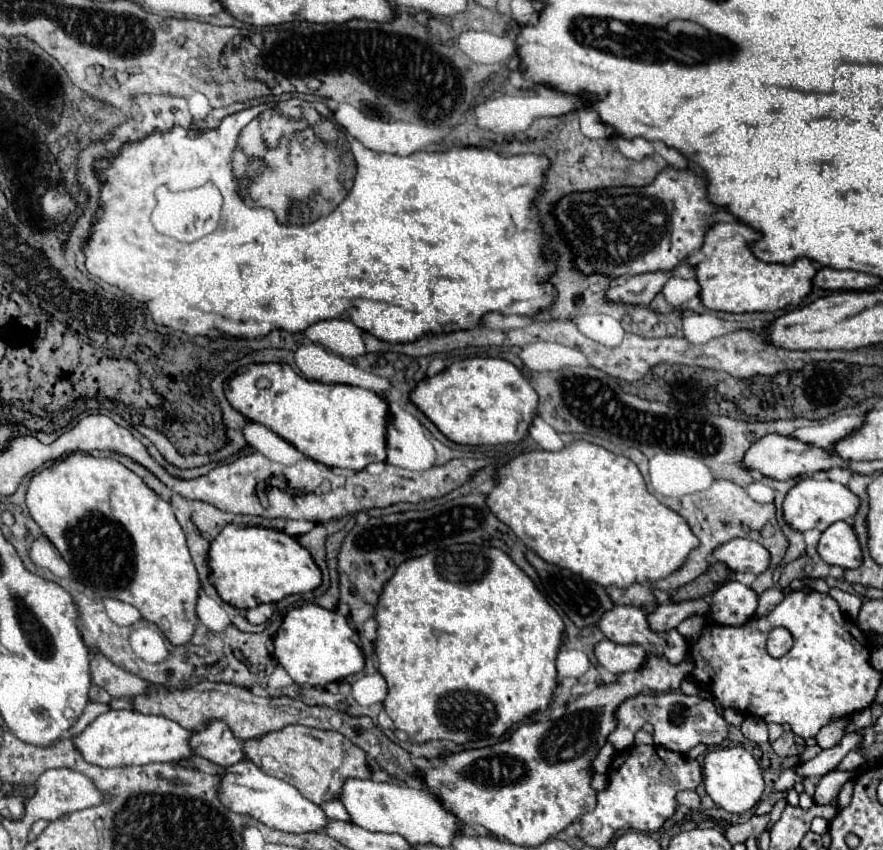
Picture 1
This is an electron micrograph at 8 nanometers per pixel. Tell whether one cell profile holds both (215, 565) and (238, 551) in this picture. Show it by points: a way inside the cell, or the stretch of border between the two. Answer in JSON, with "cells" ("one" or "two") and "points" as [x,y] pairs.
{"cells":"one","points":[[228,561]]}

